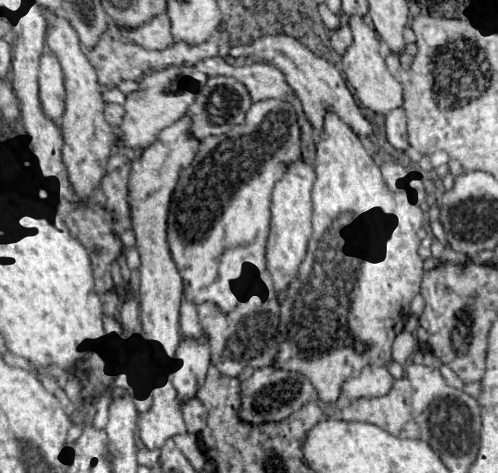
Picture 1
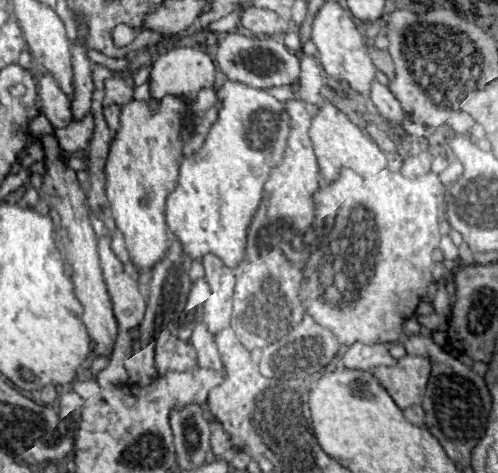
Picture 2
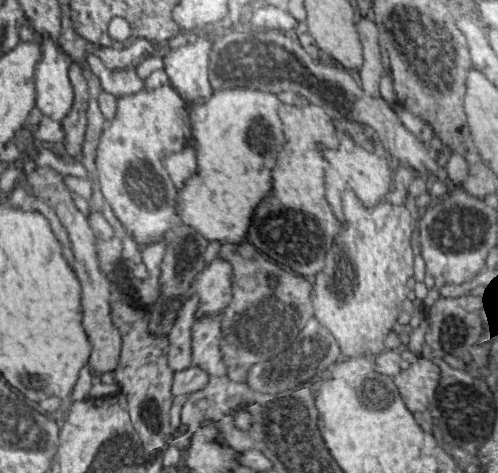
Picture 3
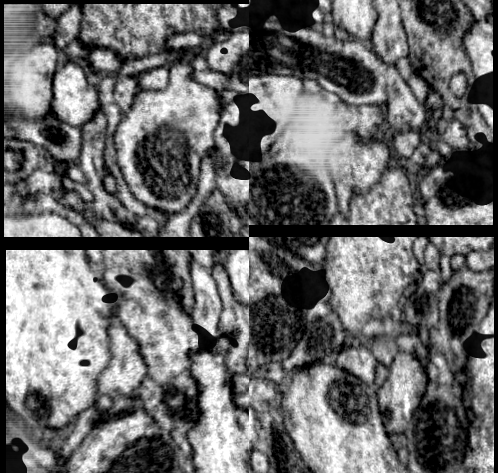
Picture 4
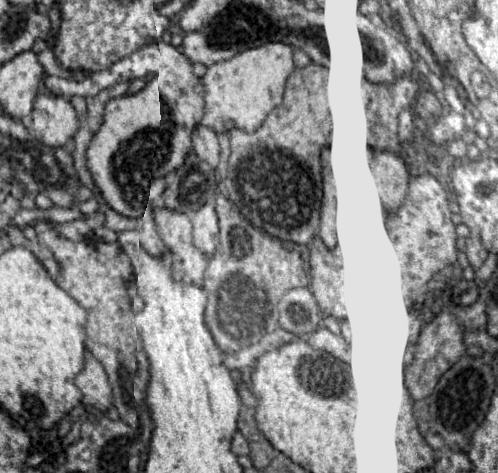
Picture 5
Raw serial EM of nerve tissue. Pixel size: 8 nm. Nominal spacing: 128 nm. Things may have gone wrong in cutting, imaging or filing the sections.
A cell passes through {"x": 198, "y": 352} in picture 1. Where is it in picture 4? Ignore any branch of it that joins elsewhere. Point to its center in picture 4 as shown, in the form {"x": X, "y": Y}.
{"x": 242, "y": 269}

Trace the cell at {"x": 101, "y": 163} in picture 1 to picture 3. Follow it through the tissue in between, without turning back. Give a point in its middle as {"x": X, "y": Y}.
{"x": 42, "y": 7}

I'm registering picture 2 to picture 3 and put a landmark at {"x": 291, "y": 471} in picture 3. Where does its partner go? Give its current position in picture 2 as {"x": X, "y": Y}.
{"x": 279, "y": 459}

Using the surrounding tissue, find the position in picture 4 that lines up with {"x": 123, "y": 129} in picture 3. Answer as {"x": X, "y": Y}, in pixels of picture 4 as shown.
{"x": 145, "y": 126}

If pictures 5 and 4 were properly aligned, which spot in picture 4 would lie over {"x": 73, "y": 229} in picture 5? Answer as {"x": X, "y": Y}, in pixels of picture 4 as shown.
{"x": 102, "y": 203}

